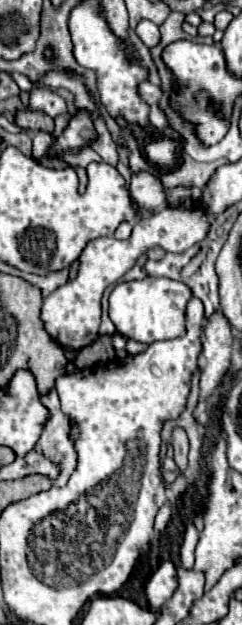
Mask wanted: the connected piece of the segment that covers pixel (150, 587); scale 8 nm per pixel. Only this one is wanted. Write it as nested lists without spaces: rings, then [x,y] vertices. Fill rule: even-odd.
[[[164,561],[146,583],[146,597],[152,609],[160,609],[178,589],[178,571],[172,561]]]

